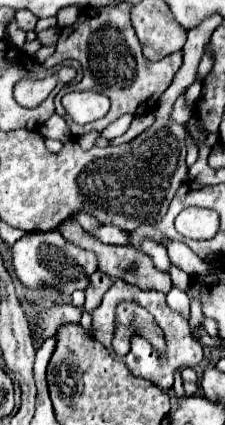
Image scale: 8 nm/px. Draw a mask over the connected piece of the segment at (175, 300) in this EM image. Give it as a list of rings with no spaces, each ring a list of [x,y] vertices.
[[[172,287],[168,293],[166,293],[166,301],[172,309],[176,309],[178,313],[182,313],[186,319],[188,319],[188,313],[190,313],[190,299],[184,291],[180,291],[178,287]]]

